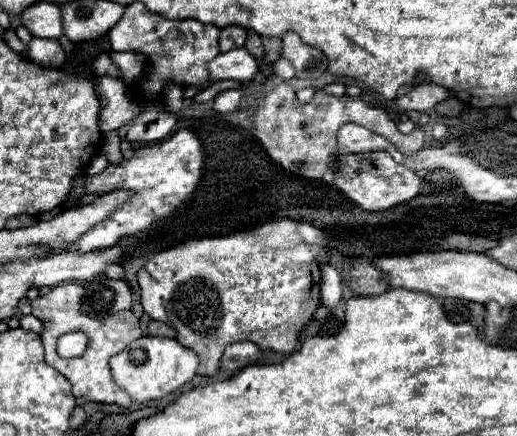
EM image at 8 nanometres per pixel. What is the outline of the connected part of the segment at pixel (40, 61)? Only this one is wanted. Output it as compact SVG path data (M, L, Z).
M31 39L25 55L29 61L41 67L61 67L65 63L65 51L55 39Z

